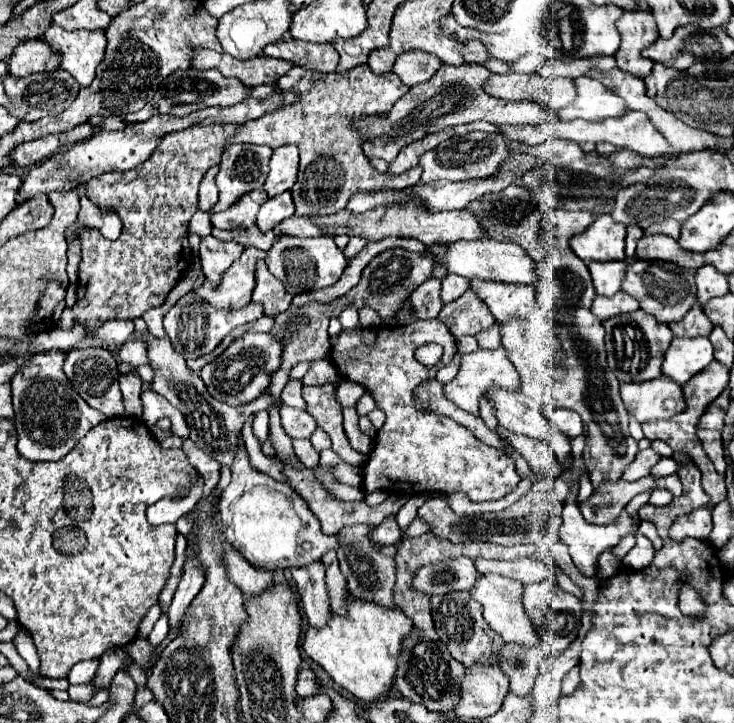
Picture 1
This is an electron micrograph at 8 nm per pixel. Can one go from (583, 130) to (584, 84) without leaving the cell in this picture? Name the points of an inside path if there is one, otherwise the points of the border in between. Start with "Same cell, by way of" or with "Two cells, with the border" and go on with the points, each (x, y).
Two cells, with the border (556, 120), (571, 122), (582, 119), (601, 122), (608, 118), (623, 116), (629, 110)

